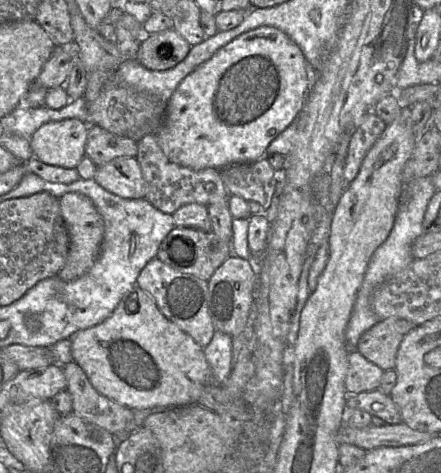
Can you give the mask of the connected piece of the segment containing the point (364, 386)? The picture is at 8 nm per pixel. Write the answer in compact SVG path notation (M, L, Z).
M358 351L349 352L345 379L347 396L379 389L383 373L379 366L368 361Z

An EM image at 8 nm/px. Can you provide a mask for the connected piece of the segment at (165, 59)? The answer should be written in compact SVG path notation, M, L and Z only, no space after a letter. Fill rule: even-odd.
M169 29L140 40L136 60L146 69L164 71L173 68L189 53L191 45L175 30Z

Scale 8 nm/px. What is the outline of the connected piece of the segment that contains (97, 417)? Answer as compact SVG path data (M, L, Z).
M76 362L67 363L62 366L62 370L75 415L104 428L114 437L131 434L138 428L133 421L134 411L100 394Z

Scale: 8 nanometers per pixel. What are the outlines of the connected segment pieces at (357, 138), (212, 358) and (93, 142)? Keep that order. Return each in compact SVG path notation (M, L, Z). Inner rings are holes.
M373 110L364 115L349 142L344 168L346 186L356 178L366 154L383 134L386 126Z
M215 331L210 343L203 348L203 351L211 368L213 381L222 384L229 377L231 371L231 336Z
M89 125L85 155L98 167L114 158L136 157L137 142L113 134L100 126Z

